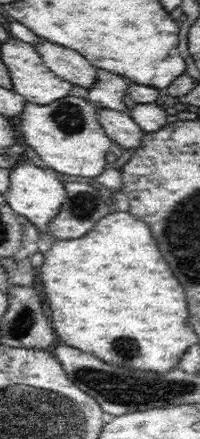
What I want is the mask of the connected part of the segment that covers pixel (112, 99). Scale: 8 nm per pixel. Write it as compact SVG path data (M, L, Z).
M98 69L96 83L88 89L86 99L98 109L124 111L127 109L126 104L123 103L124 95L127 94L129 85L130 82L122 75L112 75L108 71Z

